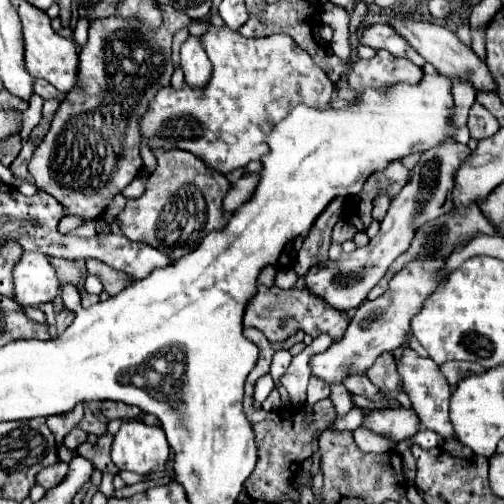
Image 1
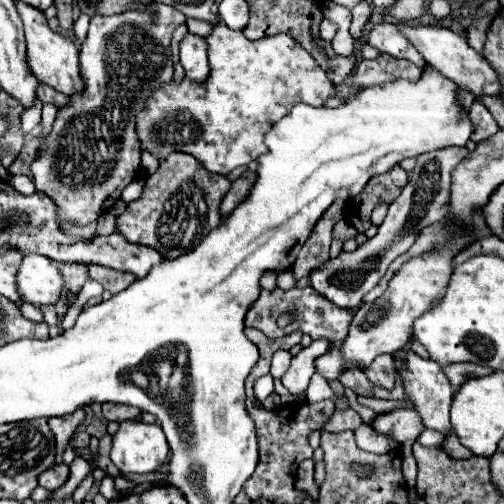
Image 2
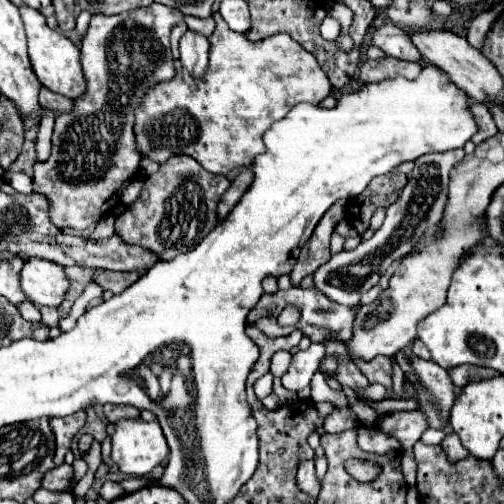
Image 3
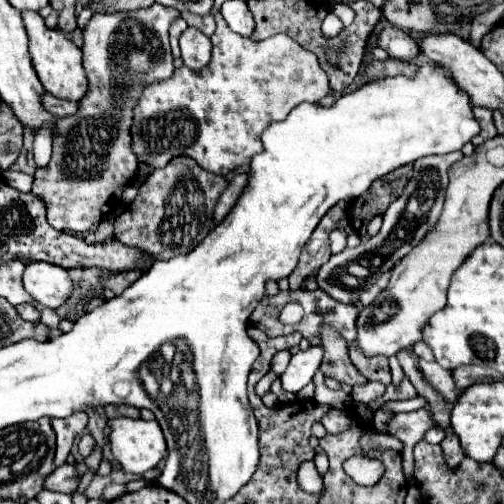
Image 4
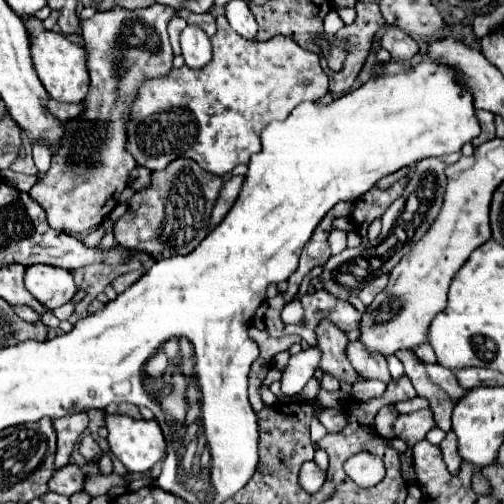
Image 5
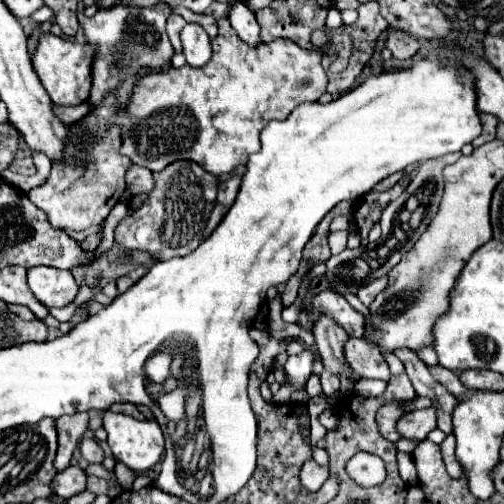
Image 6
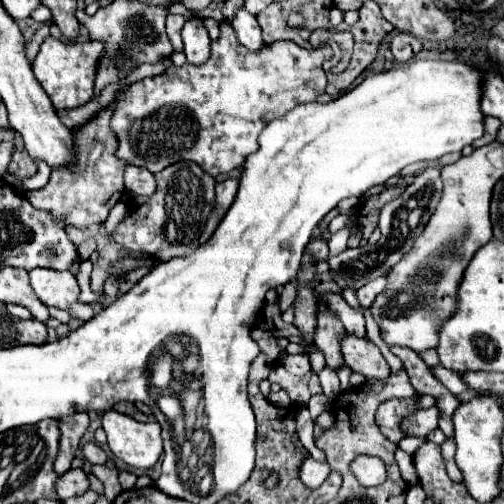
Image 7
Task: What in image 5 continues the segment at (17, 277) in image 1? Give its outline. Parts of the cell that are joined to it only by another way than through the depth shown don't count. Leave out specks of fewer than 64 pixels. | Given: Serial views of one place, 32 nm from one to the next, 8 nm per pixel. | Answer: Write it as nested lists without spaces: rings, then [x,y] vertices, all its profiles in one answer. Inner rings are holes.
[[[34,264],[24,274],[26,290],[46,308],[58,308],[70,302],[76,294],[76,284],[68,270],[52,268],[48,264]]]

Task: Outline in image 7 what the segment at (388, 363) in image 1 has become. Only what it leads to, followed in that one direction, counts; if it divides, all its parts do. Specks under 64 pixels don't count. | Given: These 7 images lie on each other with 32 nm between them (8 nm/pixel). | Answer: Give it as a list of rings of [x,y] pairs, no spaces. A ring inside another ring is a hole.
[[[346,336],[342,352],[344,352],[346,364],[354,372],[362,374],[366,380],[388,380],[390,368],[382,358],[378,346],[372,344],[368,338]]]

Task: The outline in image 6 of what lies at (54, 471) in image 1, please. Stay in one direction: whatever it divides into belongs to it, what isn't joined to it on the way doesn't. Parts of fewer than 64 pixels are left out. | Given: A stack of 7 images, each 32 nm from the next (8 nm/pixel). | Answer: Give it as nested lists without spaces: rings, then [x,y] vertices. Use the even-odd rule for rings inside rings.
[[[70,466],[64,472],[58,472],[52,480],[54,494],[62,498],[70,498],[74,494],[80,494],[86,490],[86,474],[78,466]]]

